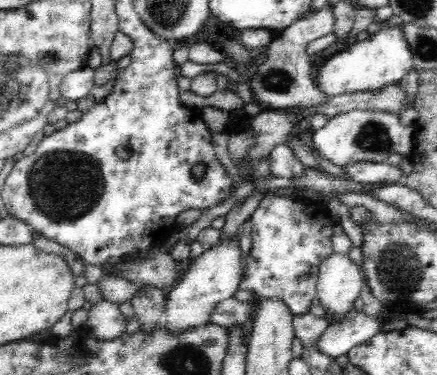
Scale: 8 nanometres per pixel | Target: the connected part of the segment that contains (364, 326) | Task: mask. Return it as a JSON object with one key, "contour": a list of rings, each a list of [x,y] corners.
{"contour":[[[355,312],[338,323],[332,323],[318,339],[317,347],[332,358],[348,354],[351,348],[378,334],[386,322],[388,320],[376,320],[365,312]]]}

